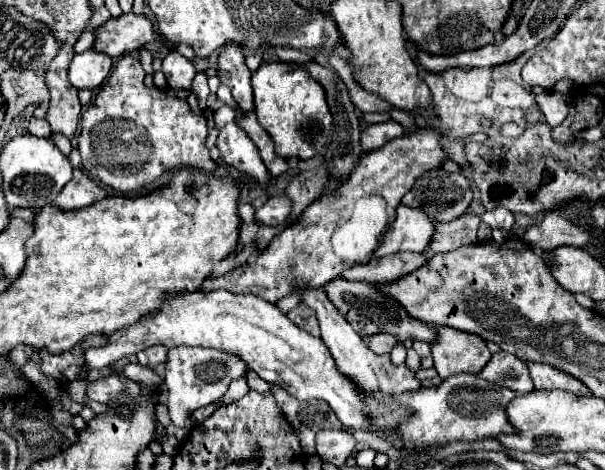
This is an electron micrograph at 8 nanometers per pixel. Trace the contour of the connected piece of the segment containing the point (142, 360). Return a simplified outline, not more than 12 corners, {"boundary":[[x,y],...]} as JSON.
{"boundary":[[145,348],[137,354],[141,366],[155,368],[167,360],[167,348]]}

